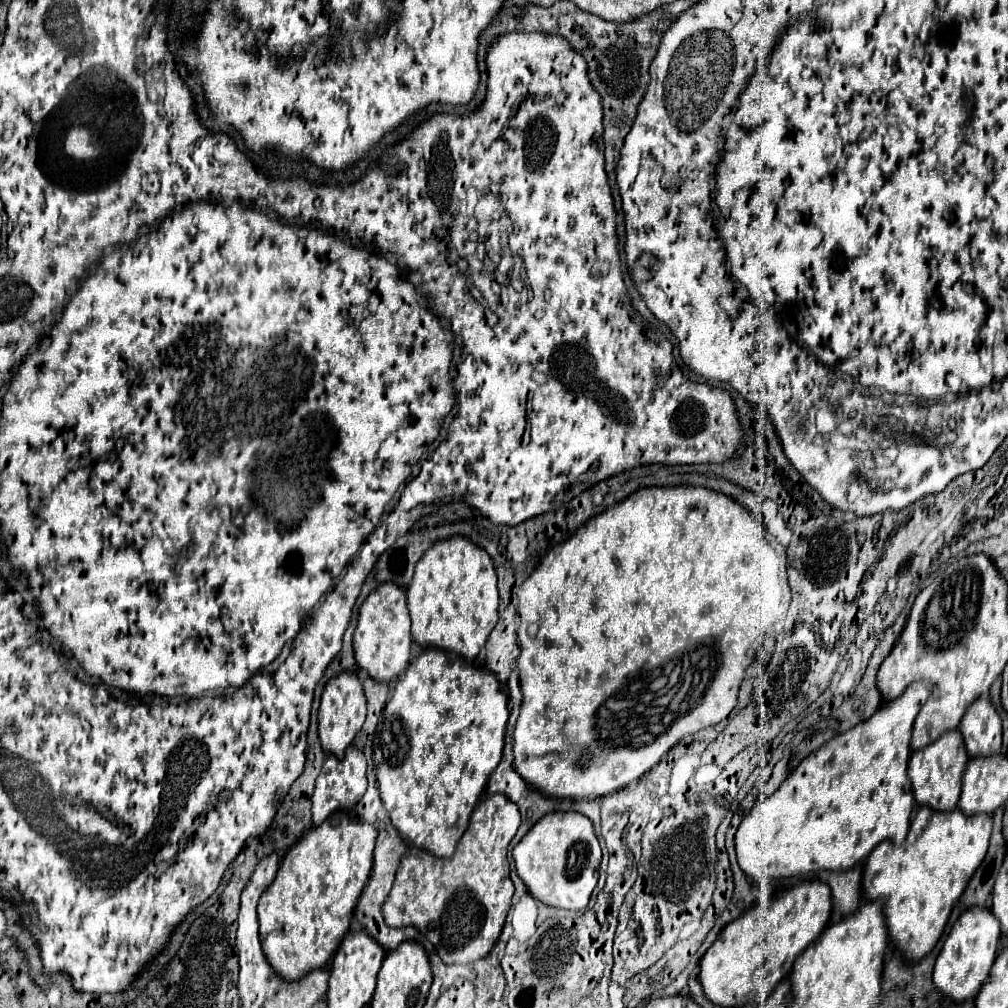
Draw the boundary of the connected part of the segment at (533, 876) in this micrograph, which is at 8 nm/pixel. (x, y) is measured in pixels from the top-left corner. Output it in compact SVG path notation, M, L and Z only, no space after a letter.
M550 813L530 829L512 849L518 877L528 887L530 895L548 907L584 909L598 883L598 867L602 861L600 843L594 835L590 819L582 813Z

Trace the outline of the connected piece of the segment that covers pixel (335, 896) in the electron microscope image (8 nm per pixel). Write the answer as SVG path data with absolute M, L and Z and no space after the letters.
M336 811L288 849L274 883L262 893L256 909L262 951L280 977L290 981L328 965L350 927L356 901L370 877L374 845L372 825Z

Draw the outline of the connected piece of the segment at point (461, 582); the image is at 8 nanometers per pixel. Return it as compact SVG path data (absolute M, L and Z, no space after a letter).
M460 535L436 541L416 565L412 583L408 587L408 609L412 617L412 637L416 643L422 647L432 645L444 651L452 651L466 661L474 661L498 621L498 589L492 559L484 553L482 547Z

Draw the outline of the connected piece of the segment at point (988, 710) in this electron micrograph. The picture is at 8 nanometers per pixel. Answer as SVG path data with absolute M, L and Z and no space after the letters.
M988 695L978 697L960 721L960 733L964 737L970 757L998 755L1002 747L1002 721Z

